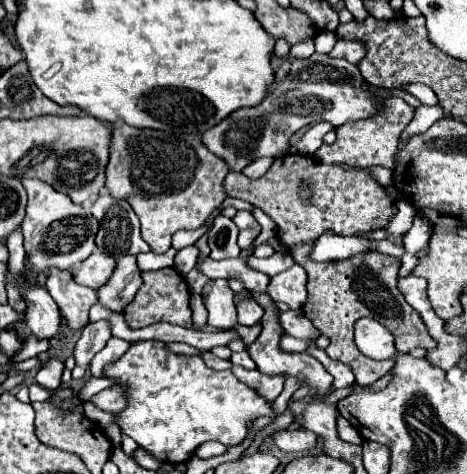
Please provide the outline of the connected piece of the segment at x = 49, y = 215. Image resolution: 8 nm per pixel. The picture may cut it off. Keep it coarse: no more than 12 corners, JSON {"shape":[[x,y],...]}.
{"shape":[[38,179],[22,221],[26,267],[72,269],[98,221]]}

